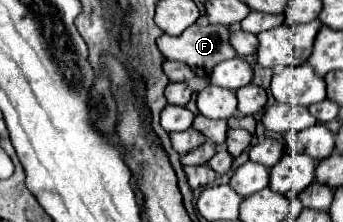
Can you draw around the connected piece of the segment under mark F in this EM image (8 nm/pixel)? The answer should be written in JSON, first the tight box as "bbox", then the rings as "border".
{"bbox":[157,24,237,76],"border":[[[193,24],[181,36],[163,34],[157,46],[167,60],[187,62],[197,76],[209,76],[219,62],[237,56],[229,44],[229,36],[231,30],[227,26]]]}

